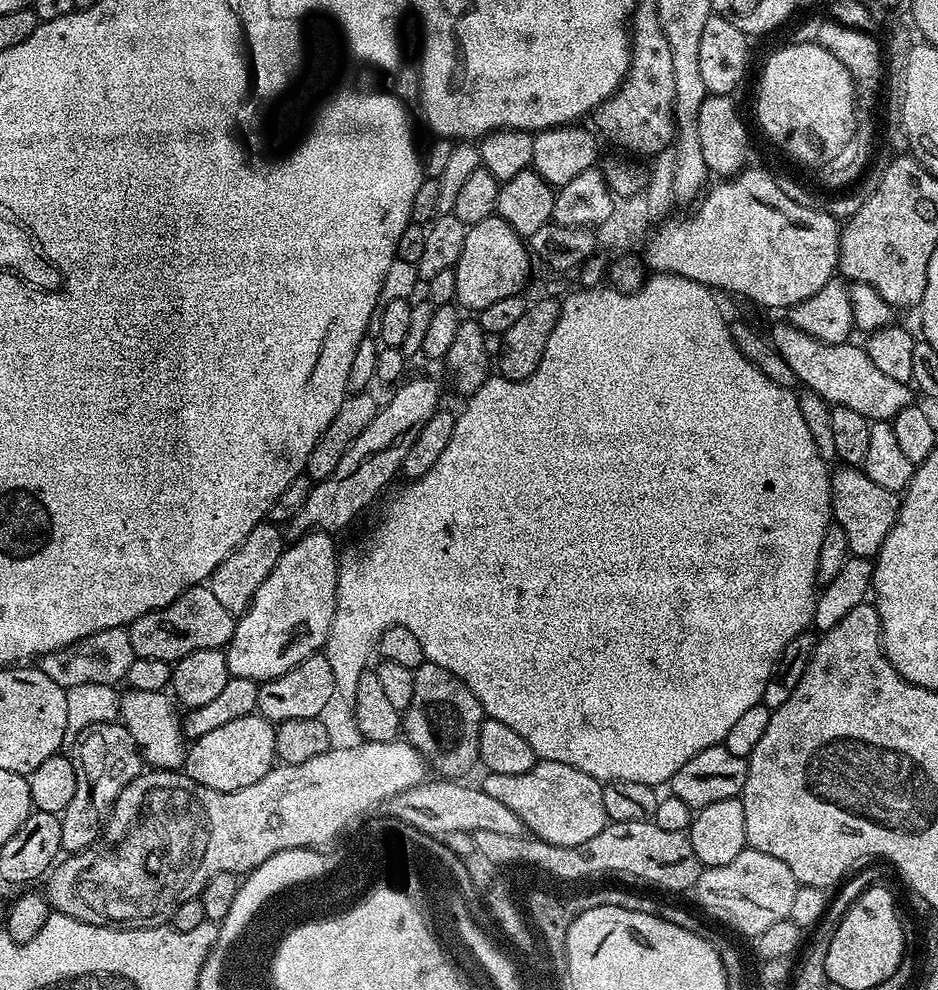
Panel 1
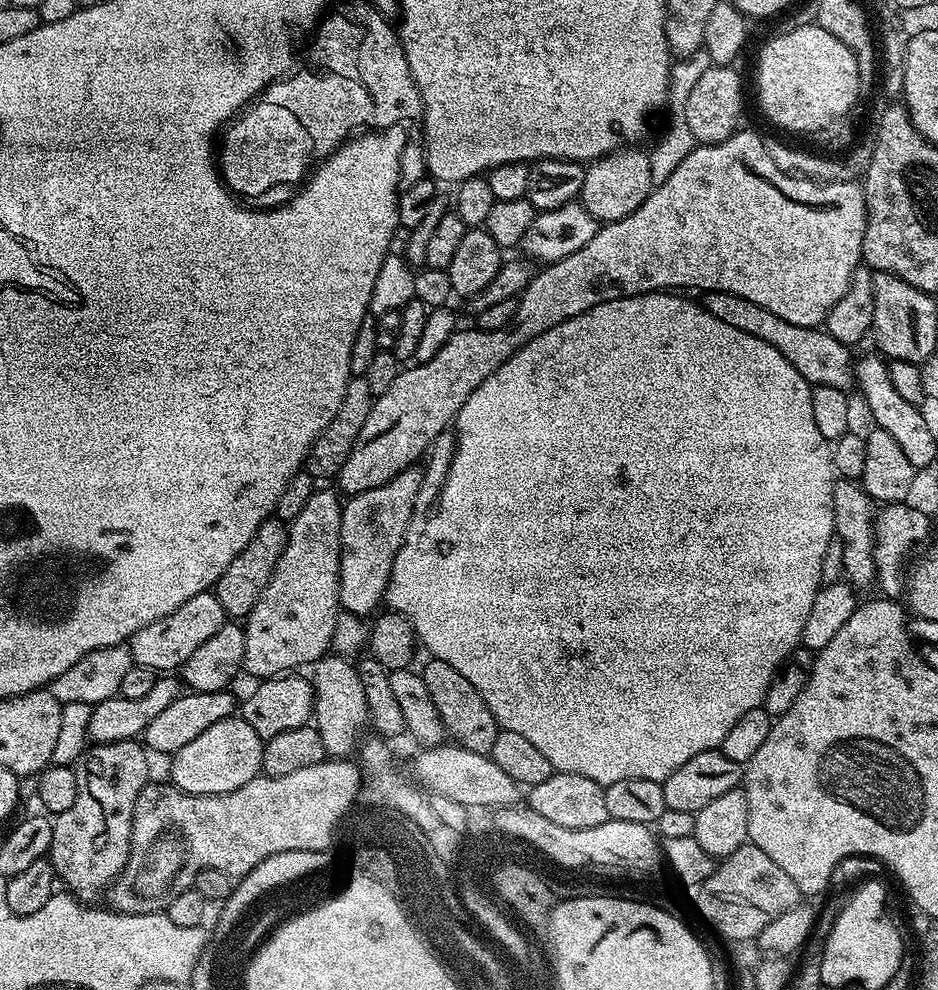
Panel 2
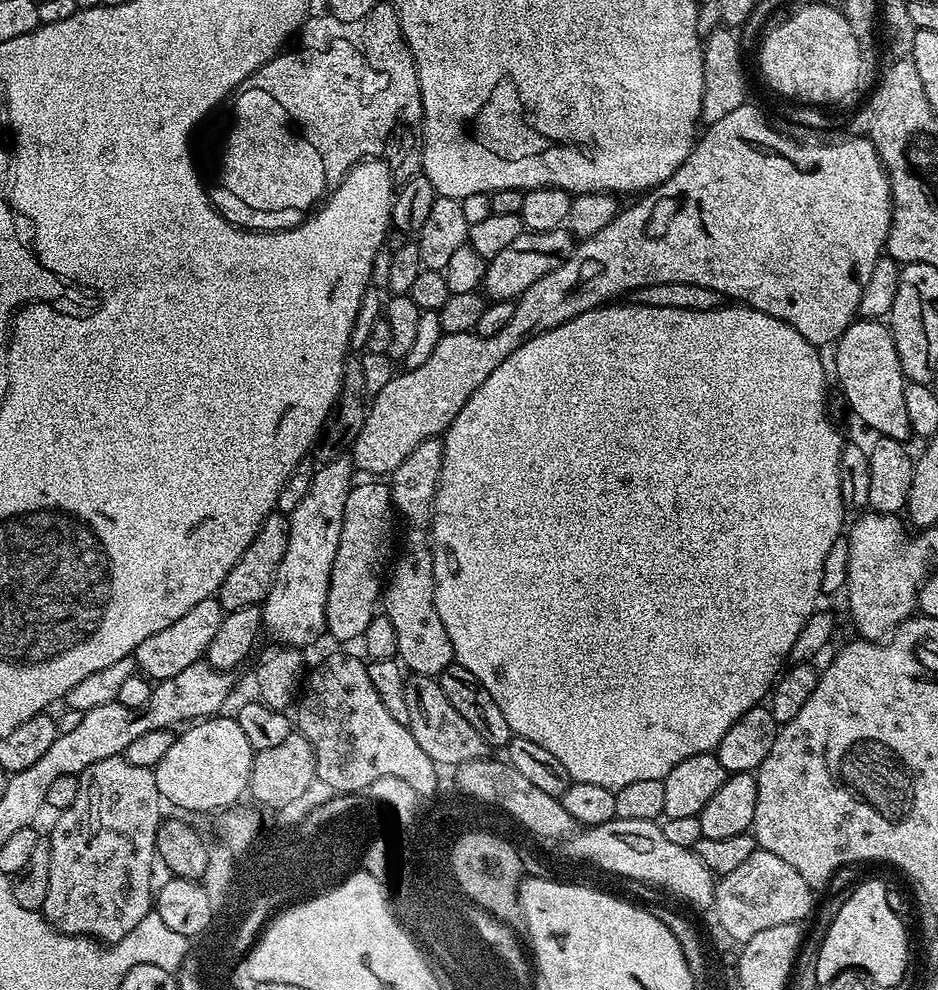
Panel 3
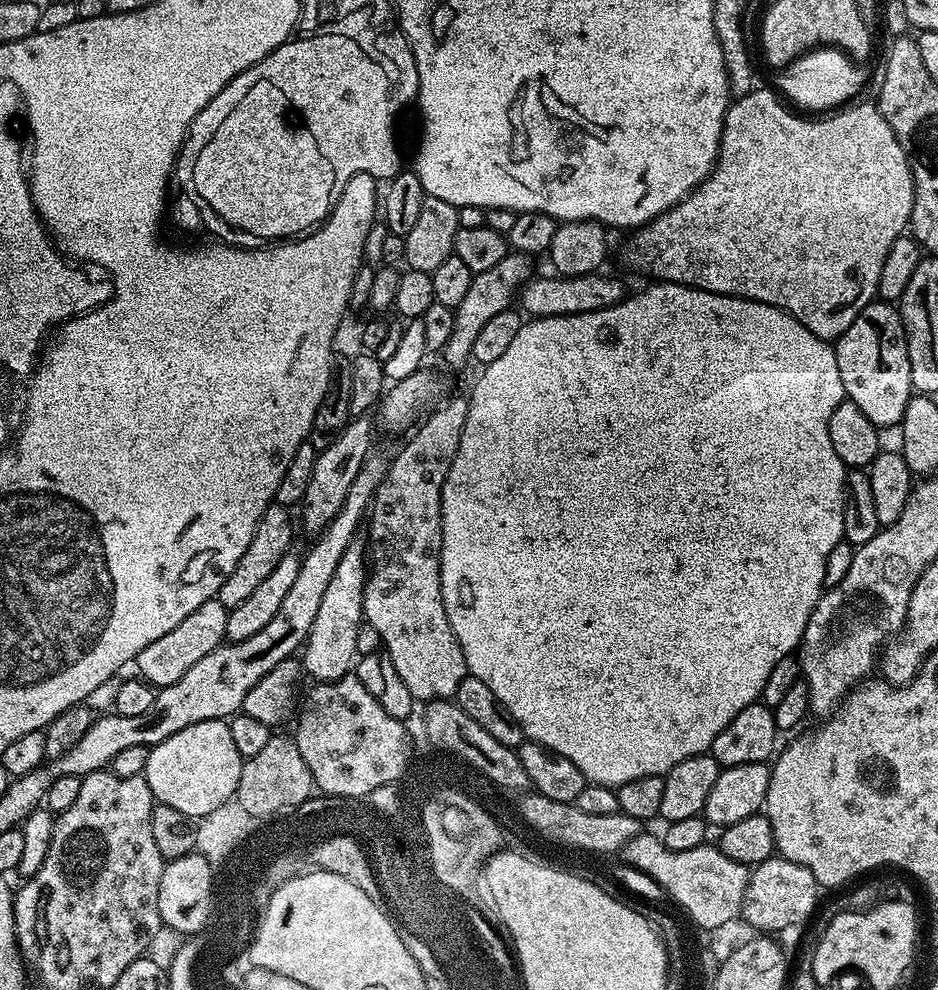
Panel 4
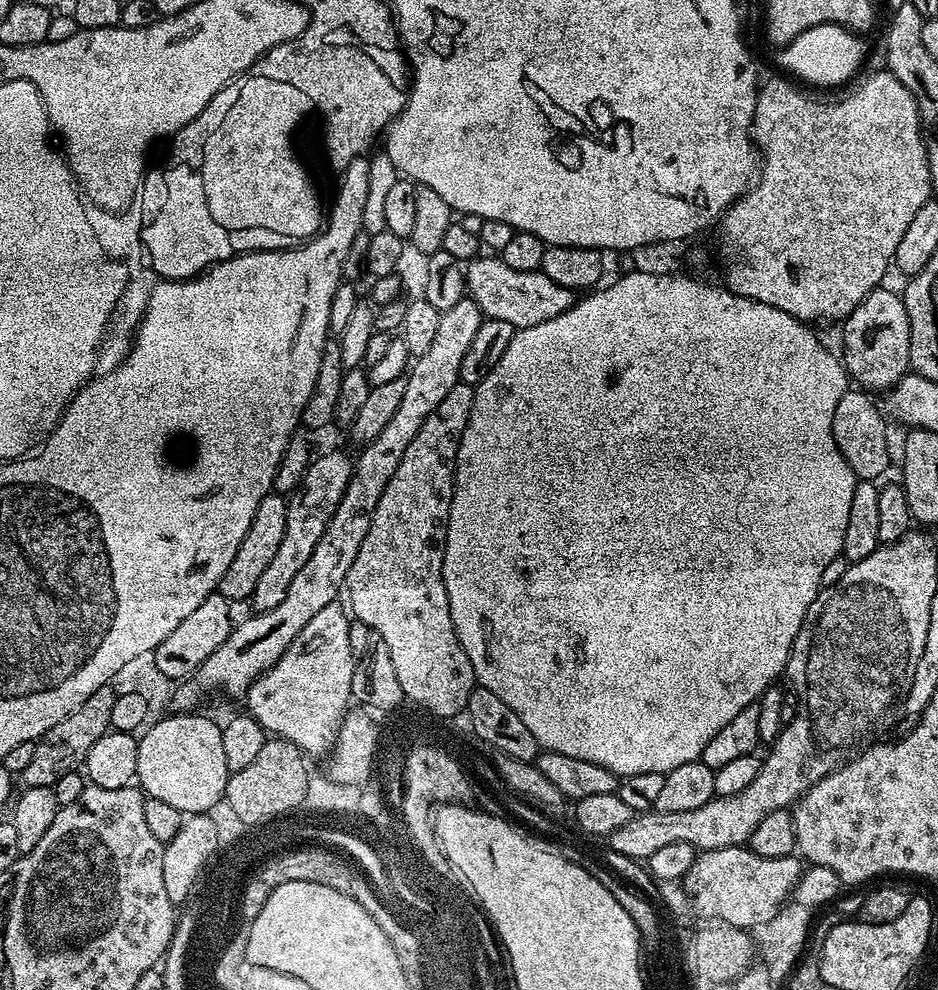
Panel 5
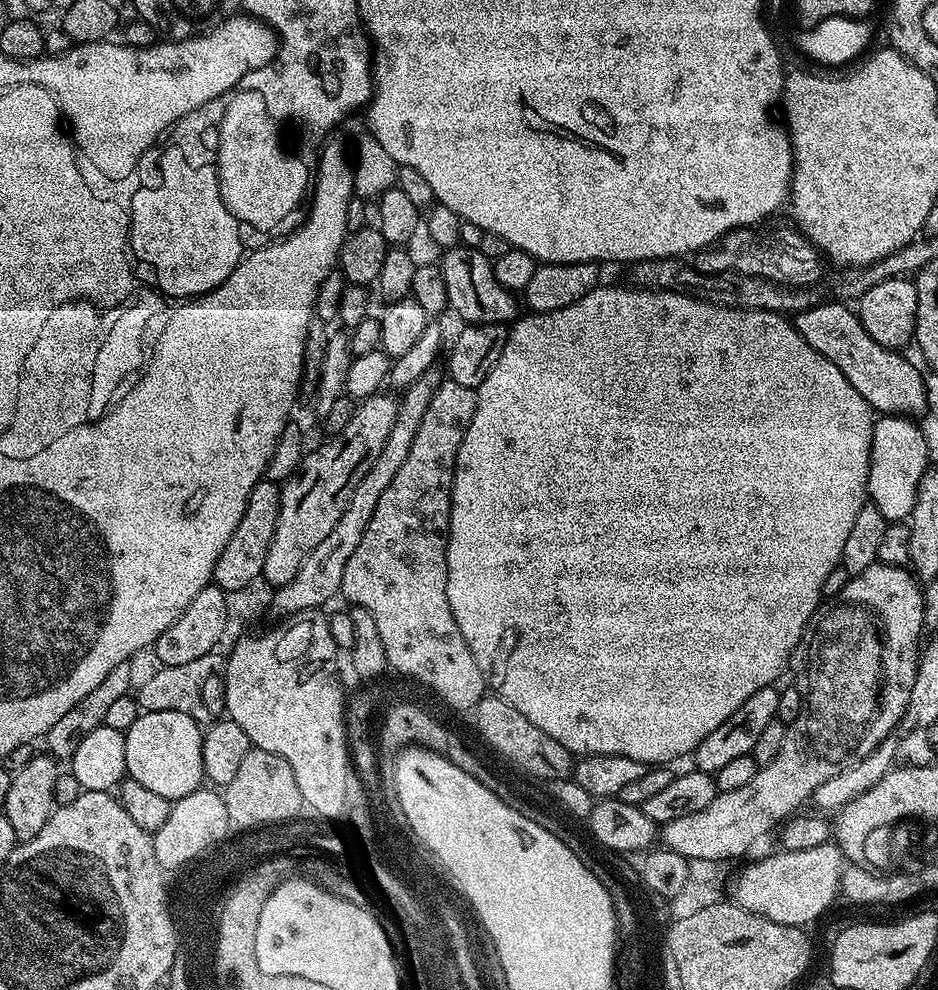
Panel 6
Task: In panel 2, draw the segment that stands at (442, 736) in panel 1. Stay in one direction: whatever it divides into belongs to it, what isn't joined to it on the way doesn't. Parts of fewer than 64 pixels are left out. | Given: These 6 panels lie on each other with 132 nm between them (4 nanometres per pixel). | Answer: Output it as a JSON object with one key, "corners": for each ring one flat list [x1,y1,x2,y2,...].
{"corners":[[429,659,428,665,422,668,422,675,426,682,426,690,430,690,430,698,434,698,434,706,438,706,438,714,444,723,445,733,460,747,470,750,474,754,483,756,491,753,494,738,502,731,496,723,494,714,490,714,490,706,482,702,482,694,454,670,454,666,446,666,446,662]]}

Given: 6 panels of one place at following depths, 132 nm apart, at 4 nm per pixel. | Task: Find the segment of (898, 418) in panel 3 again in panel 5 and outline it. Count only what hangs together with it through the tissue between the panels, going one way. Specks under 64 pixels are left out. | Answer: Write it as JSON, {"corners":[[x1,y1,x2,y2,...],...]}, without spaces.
{"corners":[[887,286,876,288,843,321,845,372,861,389,883,393,910,372,910,318,906,314,904,297]]}

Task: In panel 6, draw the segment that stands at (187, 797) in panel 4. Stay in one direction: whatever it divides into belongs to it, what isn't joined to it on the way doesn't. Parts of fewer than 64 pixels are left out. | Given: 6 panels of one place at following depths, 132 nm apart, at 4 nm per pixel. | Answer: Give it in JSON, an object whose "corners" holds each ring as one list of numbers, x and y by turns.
{"corners":[[175,710,141,711,134,726,124,733,126,773,131,779,142,782,142,786,162,794,169,802,181,800,186,794,197,792,205,783,203,737,201,725,186,714]]}

